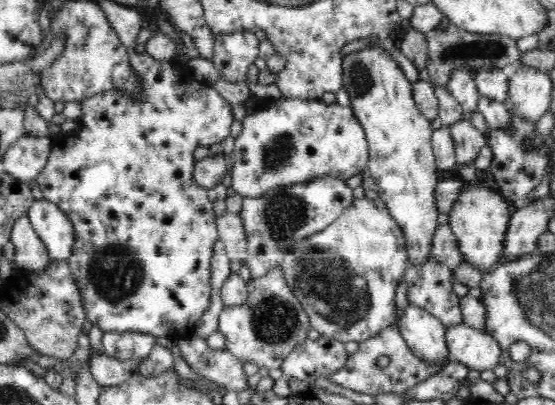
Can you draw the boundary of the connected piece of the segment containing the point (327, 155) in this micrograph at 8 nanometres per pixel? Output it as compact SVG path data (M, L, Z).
M281 97L268 102L263 108L242 120L241 134L235 138L231 157L230 193L259 198L267 190L309 182L317 177L337 177L343 180L366 169L369 147L363 125L349 106L324 102L313 102L301 98Z

